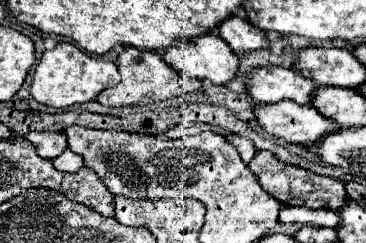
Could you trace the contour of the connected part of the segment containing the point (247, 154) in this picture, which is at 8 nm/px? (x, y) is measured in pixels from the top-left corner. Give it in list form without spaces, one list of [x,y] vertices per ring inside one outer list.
[[[226,134],[226,140],[240,152],[244,164],[248,164],[248,162],[254,158],[256,148],[254,148],[254,144],[252,144],[250,140],[246,140],[246,138],[242,138],[242,136],[234,136],[234,134]]]

